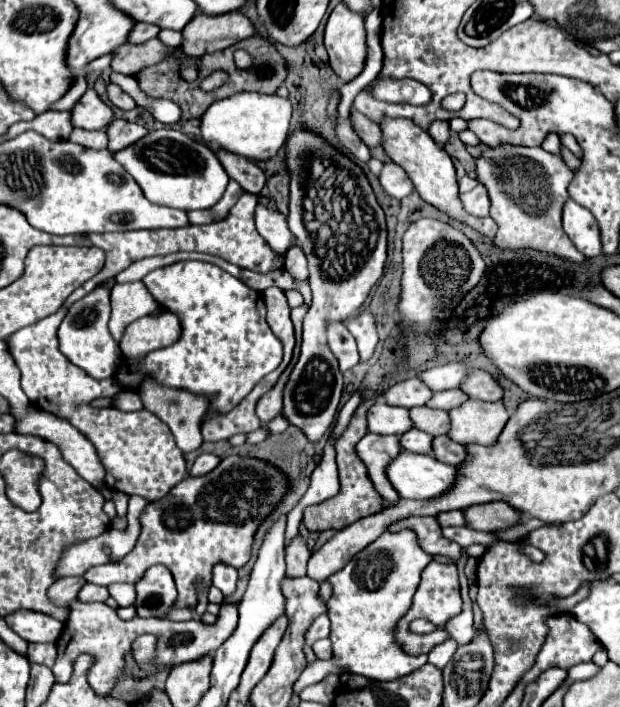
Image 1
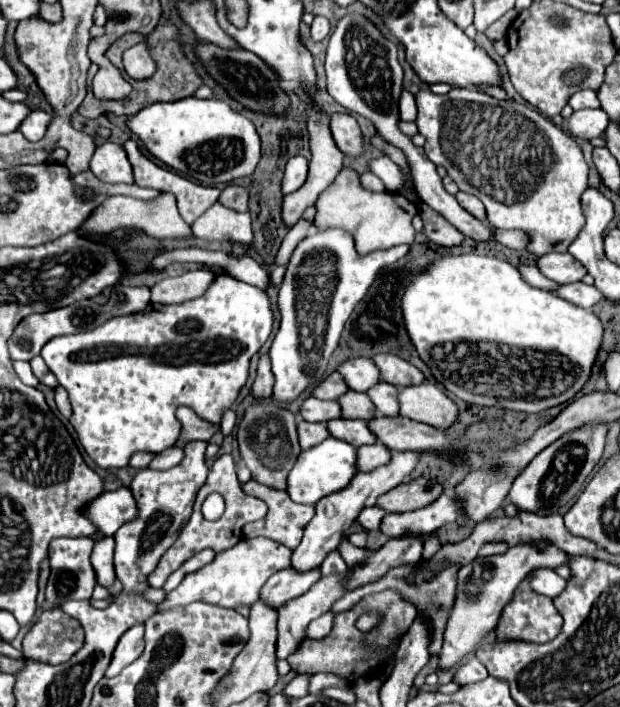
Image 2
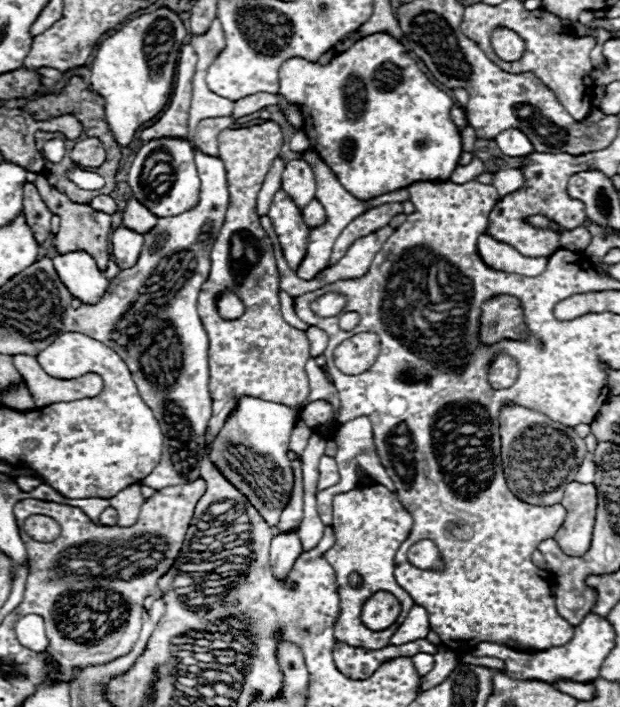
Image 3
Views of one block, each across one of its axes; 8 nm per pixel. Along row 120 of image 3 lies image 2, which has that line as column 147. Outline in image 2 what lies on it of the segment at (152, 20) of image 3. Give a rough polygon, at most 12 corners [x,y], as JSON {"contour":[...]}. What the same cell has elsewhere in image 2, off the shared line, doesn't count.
{"contour":[[216,98],[146,106],[128,128],[204,186],[250,176],[254,124]]}

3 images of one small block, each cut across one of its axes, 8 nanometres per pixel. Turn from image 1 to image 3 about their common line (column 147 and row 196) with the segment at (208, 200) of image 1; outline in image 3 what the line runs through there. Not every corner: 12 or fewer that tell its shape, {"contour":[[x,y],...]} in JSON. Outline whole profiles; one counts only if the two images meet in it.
{"contour":[[186,138],[146,142],[128,170],[132,194],[156,216],[198,204]]}

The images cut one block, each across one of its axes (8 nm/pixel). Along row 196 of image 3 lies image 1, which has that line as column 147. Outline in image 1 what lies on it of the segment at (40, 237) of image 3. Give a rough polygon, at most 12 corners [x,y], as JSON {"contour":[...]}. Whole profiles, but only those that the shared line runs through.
{"contour":[[136,24],[128,36],[130,44],[142,44],[160,32],[152,24]]}

